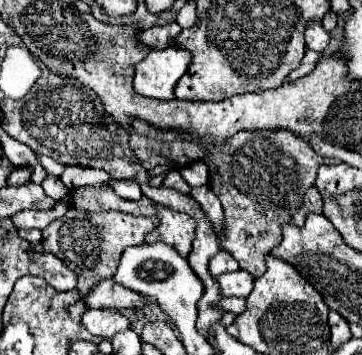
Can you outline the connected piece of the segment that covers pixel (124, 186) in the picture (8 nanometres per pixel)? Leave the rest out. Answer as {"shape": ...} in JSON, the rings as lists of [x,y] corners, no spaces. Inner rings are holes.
{"shape":[[[109,179],[105,181],[107,187],[111,191],[115,191],[115,195],[119,195],[121,199],[129,199],[129,201],[137,201],[141,199],[141,187],[137,181],[127,181],[127,179]]]}

